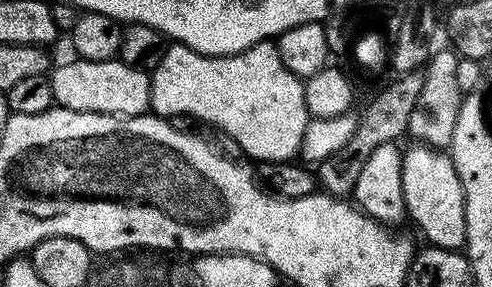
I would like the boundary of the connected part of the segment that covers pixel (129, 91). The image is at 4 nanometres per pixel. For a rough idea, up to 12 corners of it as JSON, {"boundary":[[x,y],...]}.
{"boundary":[[85,58],[51,71],[56,106],[143,114],[151,77]]}

